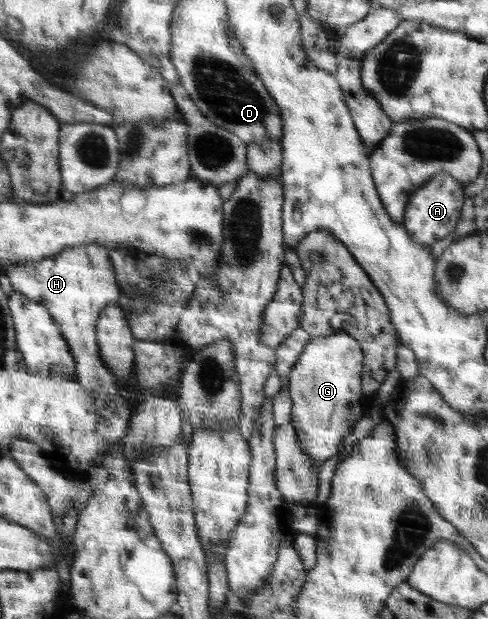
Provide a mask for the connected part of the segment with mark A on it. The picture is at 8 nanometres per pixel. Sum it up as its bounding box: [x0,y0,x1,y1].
[403,173,466,247]

